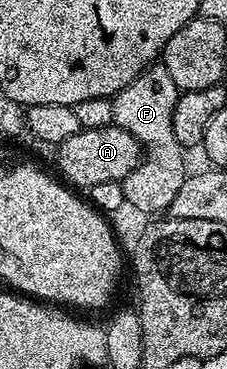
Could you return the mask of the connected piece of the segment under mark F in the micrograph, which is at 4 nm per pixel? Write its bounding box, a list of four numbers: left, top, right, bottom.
[112,64,186,215]

